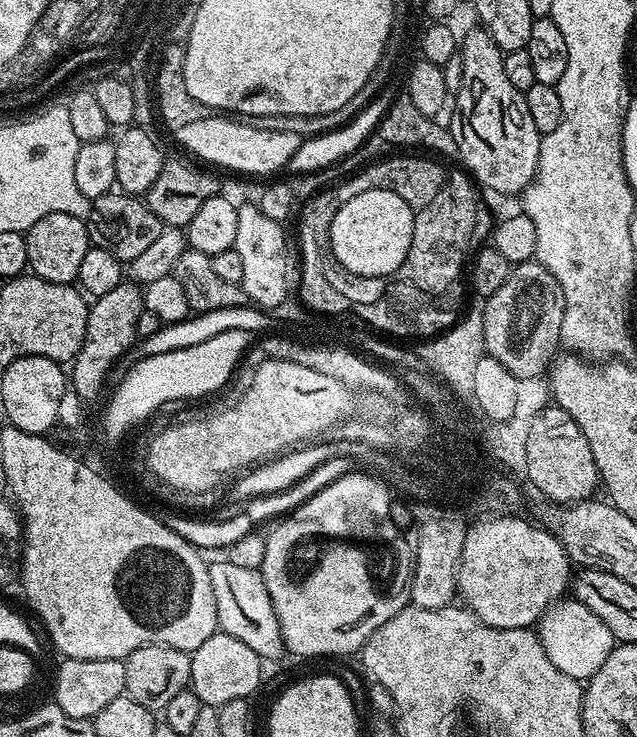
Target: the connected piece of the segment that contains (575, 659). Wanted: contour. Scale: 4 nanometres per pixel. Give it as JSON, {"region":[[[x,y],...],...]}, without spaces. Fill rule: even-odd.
{"region":[[[571,598],[557,601],[547,608],[537,621],[536,633],[550,662],[568,677],[581,682],[597,672],[616,645],[606,624],[586,606]]]}

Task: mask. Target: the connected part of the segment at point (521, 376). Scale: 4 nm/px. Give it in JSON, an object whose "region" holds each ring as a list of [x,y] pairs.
{"region":[[[539,262],[515,265],[507,282],[483,301],[482,309],[484,351],[489,357],[500,362],[520,382],[528,382],[525,380],[549,367],[557,355],[556,347],[559,349],[562,344],[564,295],[562,286],[558,286],[546,266]]]}

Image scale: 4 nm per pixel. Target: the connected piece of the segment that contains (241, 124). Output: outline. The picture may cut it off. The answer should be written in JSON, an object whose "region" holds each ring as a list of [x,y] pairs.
{"region":[[[204,114],[189,125],[174,132],[174,138],[184,148],[189,148],[197,161],[205,165],[217,164],[220,168],[229,168],[232,172],[249,172],[252,176],[264,176],[267,172],[276,172],[287,165],[290,154],[302,146],[304,138],[300,135],[264,128],[260,122],[249,122],[244,118],[233,118],[228,114]]]}

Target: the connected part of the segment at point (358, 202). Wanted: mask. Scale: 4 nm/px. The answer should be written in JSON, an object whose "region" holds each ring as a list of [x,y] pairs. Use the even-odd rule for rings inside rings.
{"region":[[[388,188],[366,190],[366,194],[358,194],[358,198],[350,198],[338,214],[334,214],[334,222],[330,222],[330,246],[332,254],[340,267],[354,275],[366,277],[388,278],[391,272],[398,273],[403,269],[410,250],[410,238],[414,234],[414,218],[416,212],[408,205],[407,199],[391,192]]]}

